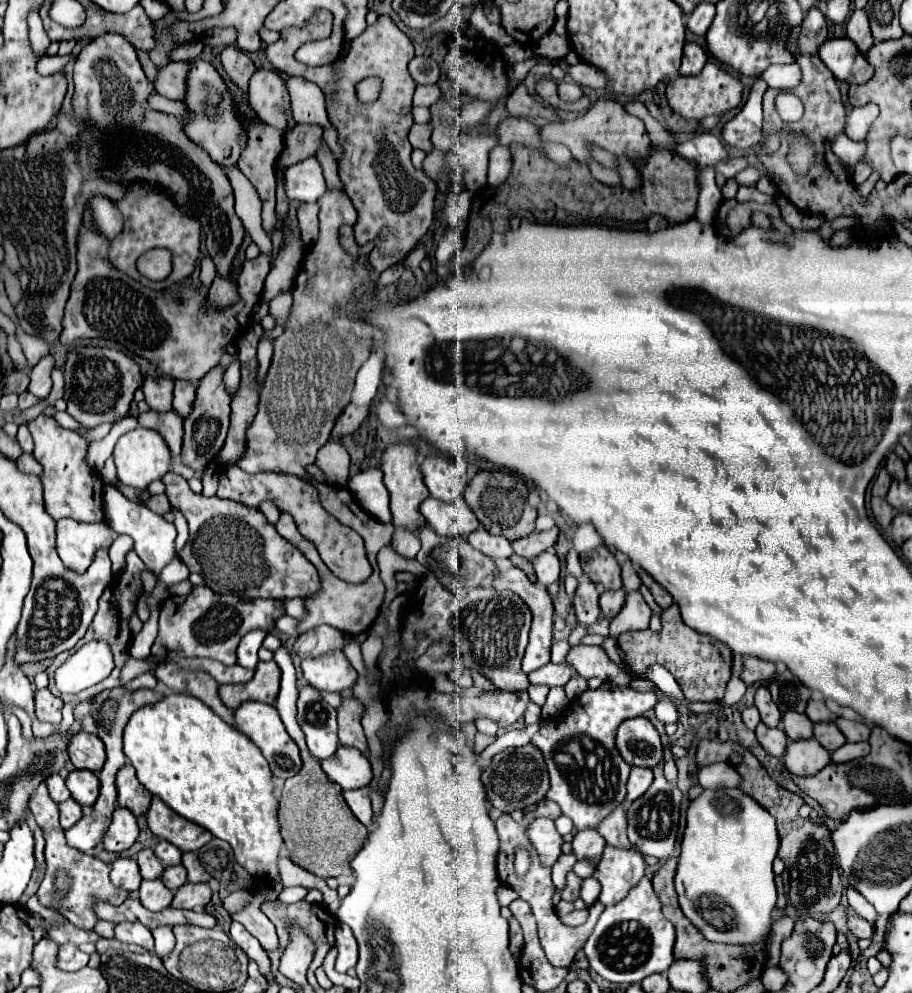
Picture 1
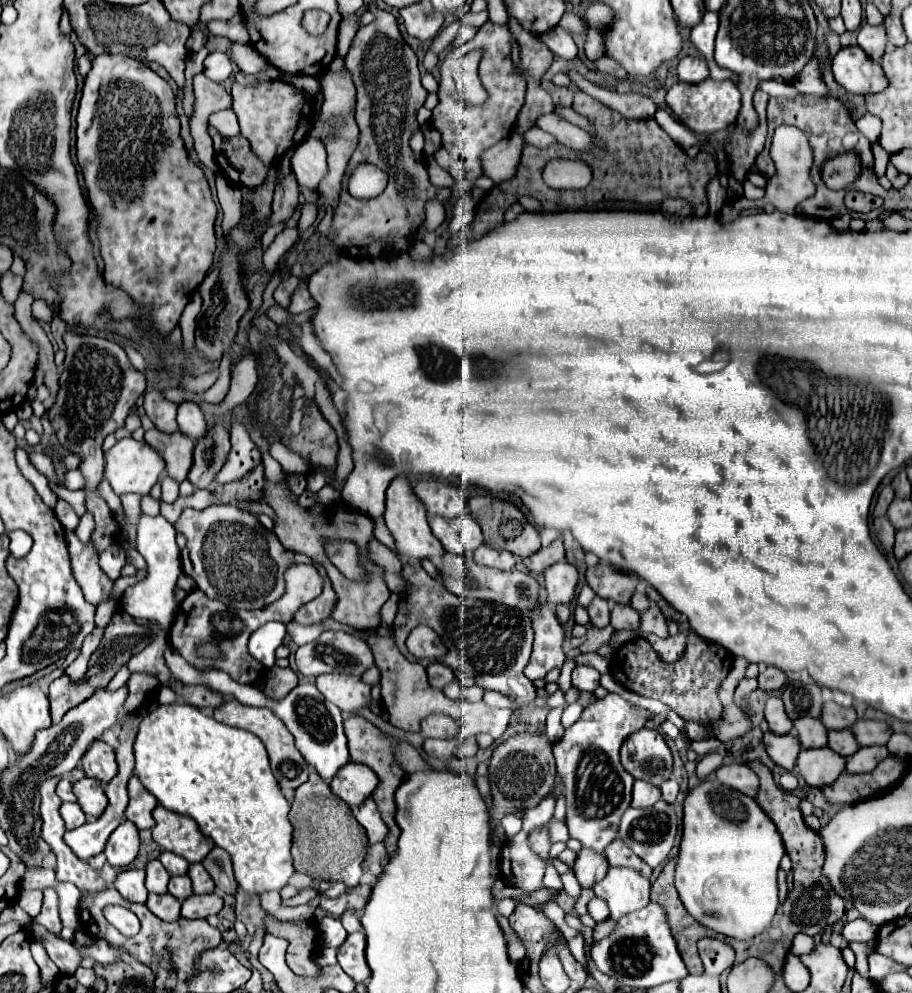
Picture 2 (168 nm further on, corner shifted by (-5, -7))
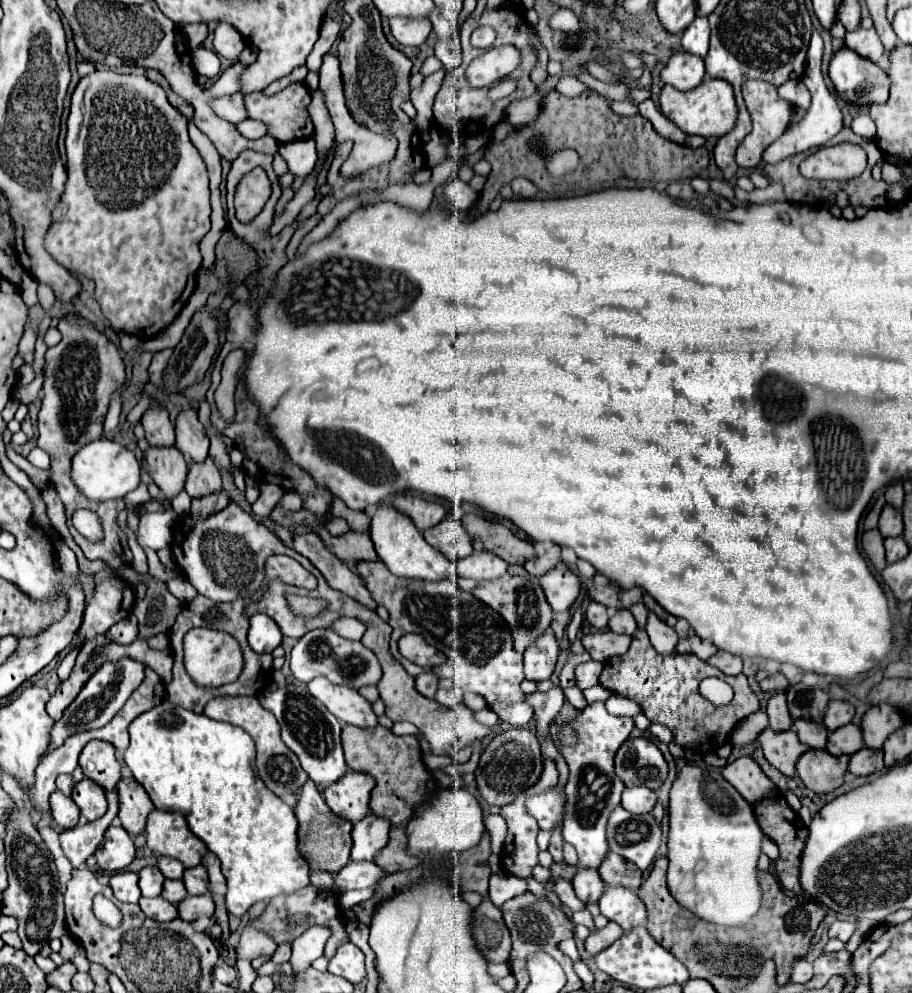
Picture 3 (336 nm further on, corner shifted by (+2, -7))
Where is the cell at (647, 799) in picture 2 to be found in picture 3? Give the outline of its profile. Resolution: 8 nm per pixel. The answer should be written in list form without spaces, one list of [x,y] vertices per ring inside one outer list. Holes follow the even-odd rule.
[[[642,787],[624,789],[624,793],[622,793],[622,807],[634,815],[650,813],[654,809],[656,801],[658,801],[656,793],[650,789],[642,789]]]

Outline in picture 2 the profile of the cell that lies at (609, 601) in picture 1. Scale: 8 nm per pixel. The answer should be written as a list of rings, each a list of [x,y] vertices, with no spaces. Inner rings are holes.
[[[617,603],[611,609],[611,625],[615,629],[637,629],[637,625],[639,625],[639,613],[631,605]]]

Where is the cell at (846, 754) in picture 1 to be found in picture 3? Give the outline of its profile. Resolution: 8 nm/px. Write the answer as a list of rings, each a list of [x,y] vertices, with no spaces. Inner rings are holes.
[[[864,747],[864,749],[860,749],[858,753],[852,755],[848,771],[850,771],[852,775],[862,775],[862,777],[866,777],[866,775],[870,775],[870,773],[874,773],[874,771],[880,771],[880,769],[884,767],[882,757],[884,757],[884,755],[882,755],[880,749],[868,749],[868,747]]]

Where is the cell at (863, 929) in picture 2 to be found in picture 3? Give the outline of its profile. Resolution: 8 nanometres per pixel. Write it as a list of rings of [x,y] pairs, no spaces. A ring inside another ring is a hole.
[[[836,921],[828,929],[828,937],[840,939],[842,943],[846,943],[852,937],[852,933],[854,933],[854,921]]]

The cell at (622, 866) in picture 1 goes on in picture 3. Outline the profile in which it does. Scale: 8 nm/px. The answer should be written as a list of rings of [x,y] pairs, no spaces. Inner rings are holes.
[[[618,885],[606,887],[598,905],[602,915],[608,917],[608,921],[618,923],[624,931],[630,931],[646,923],[644,903],[634,891],[626,887],[618,887]]]

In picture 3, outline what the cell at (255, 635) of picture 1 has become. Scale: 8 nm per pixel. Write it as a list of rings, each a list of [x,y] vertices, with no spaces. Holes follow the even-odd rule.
[[[256,613],[250,617],[248,643],[256,653],[272,653],[282,643],[282,631],[274,619],[266,613]]]

